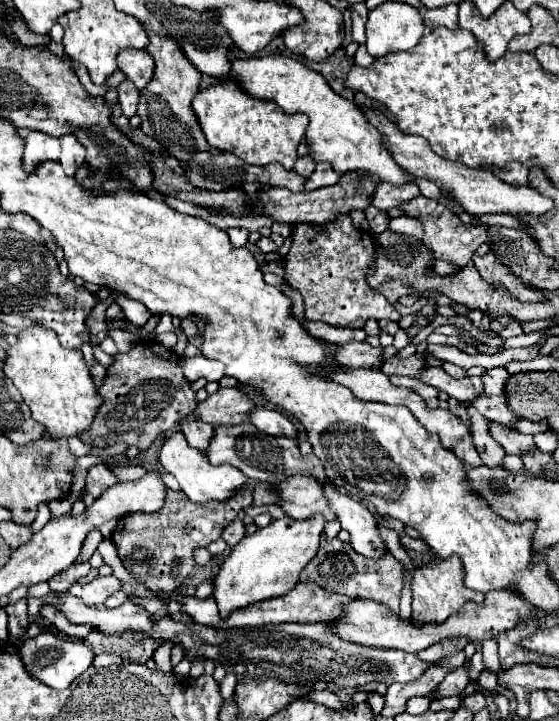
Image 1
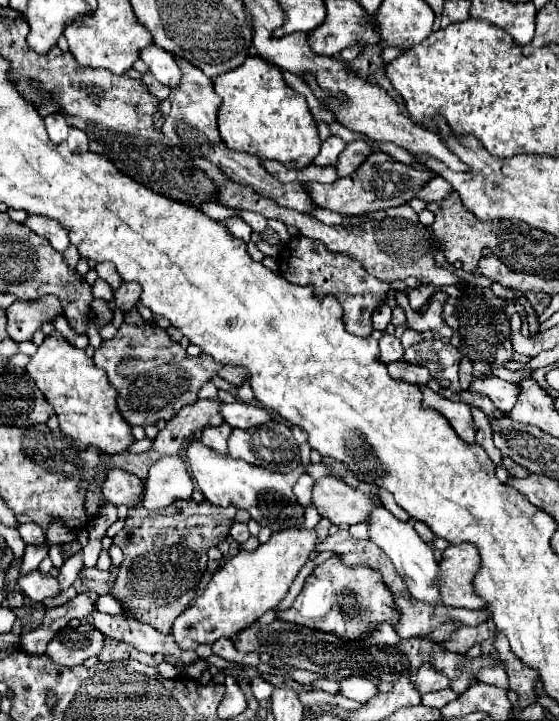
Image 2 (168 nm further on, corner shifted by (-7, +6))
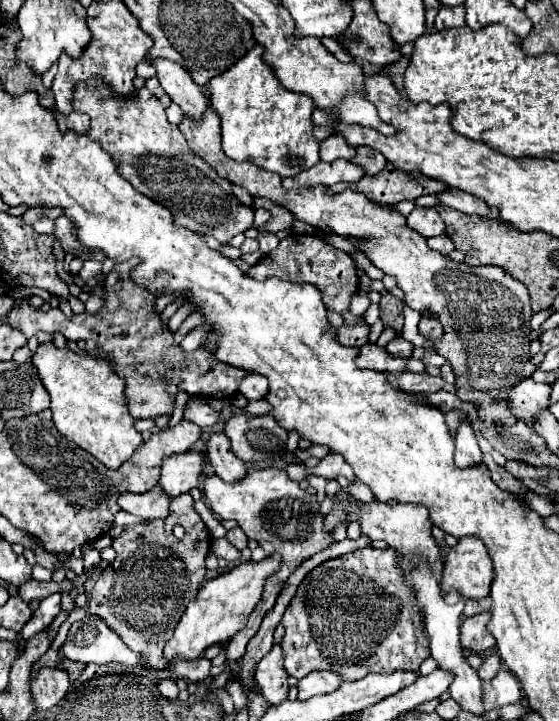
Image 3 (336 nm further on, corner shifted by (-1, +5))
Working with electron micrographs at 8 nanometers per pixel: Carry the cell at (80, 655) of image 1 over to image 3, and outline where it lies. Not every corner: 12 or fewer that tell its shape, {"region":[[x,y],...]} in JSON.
{"region":[[97,614],[77,622],[61,652],[85,664],[141,664]]}

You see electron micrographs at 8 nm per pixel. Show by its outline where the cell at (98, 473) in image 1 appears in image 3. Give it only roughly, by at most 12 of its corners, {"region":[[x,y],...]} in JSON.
{"region":[[161,484],[145,494],[121,494],[121,510],[153,520],[169,514]]}

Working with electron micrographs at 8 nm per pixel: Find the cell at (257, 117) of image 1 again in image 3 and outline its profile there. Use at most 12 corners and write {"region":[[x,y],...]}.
{"region":[[255,44],[209,82],[229,158],[283,178],[319,162],[313,100]]}

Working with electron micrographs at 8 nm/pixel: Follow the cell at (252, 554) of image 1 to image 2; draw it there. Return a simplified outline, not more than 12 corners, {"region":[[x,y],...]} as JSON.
{"region":[[283,529],[239,551],[173,623],[181,649],[233,637],[287,595],[317,545]]}

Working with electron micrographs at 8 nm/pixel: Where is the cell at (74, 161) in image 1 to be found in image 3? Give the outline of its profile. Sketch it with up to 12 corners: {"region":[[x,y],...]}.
{"region":[[79,112],[57,114],[61,130],[87,134],[89,118]]}

